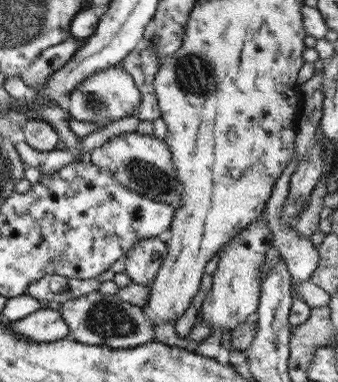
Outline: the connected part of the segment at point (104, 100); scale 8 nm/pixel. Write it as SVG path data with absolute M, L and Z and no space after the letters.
M116 65L103 71L95 72L85 77L80 84L71 91L65 100L65 108L71 119L76 121L96 123L100 126L109 125L126 116L132 116L139 108L140 94L127 72Z

